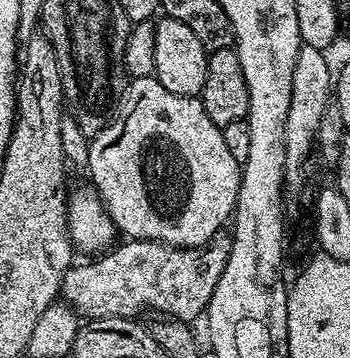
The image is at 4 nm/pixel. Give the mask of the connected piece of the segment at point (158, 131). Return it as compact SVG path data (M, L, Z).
M136 77L127 84L110 122L90 141L90 175L115 230L130 239L161 241L180 249L206 245L234 216L242 186L242 167L228 152L221 128L204 111L198 97L172 95L154 77Z

